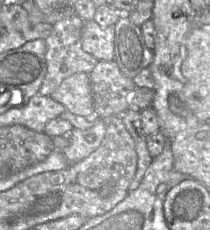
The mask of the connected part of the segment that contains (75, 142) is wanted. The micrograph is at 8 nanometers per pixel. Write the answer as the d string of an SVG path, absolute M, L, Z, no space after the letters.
M95 116L95 123L90 129L74 128L70 134L70 144L61 152L70 165L78 163L96 151L104 141L107 124Z

